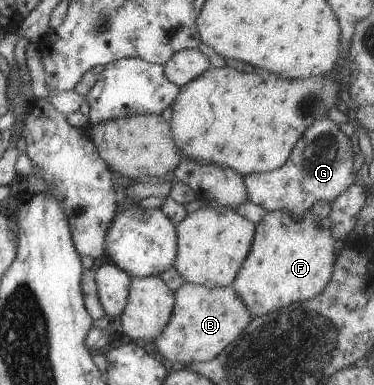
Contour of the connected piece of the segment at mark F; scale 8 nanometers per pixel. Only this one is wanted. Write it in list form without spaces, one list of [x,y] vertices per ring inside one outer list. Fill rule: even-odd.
[[[276,210],[267,212],[264,219],[255,224],[250,251],[231,283],[252,318],[312,299],[330,283],[337,258],[337,241],[330,228],[320,225],[320,219],[311,210],[297,220],[292,212]]]

